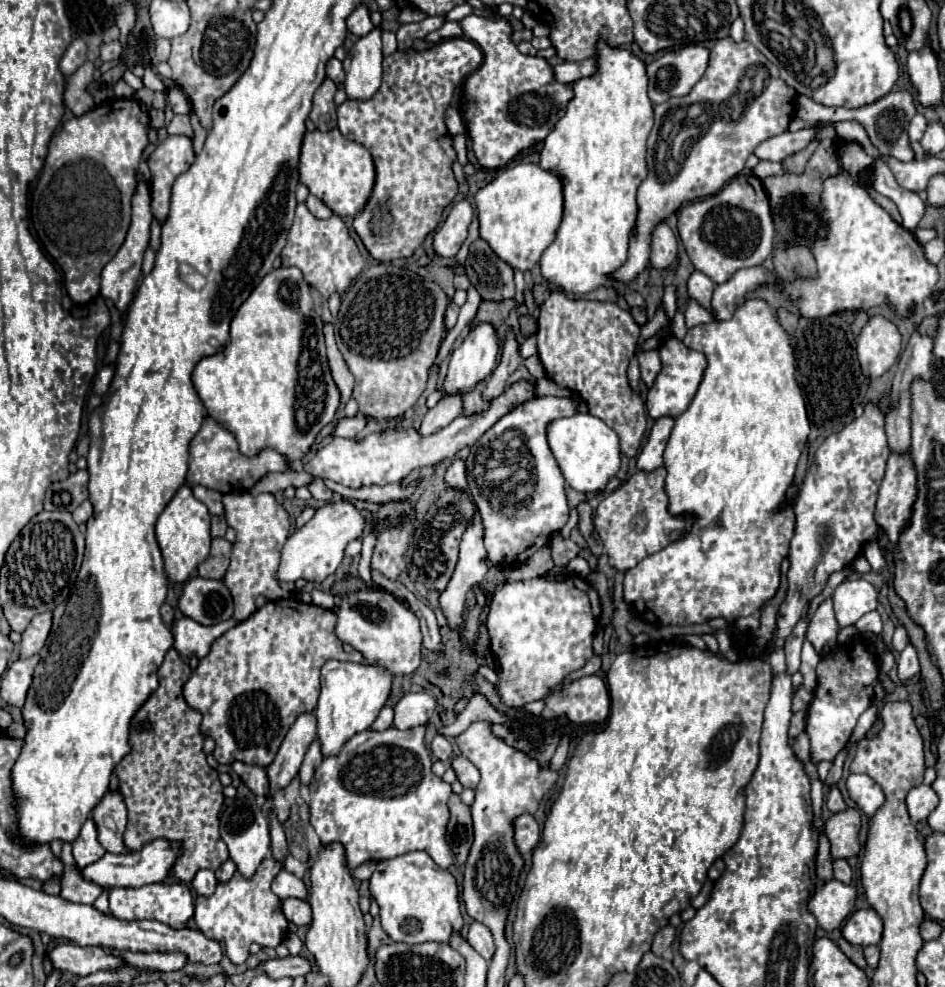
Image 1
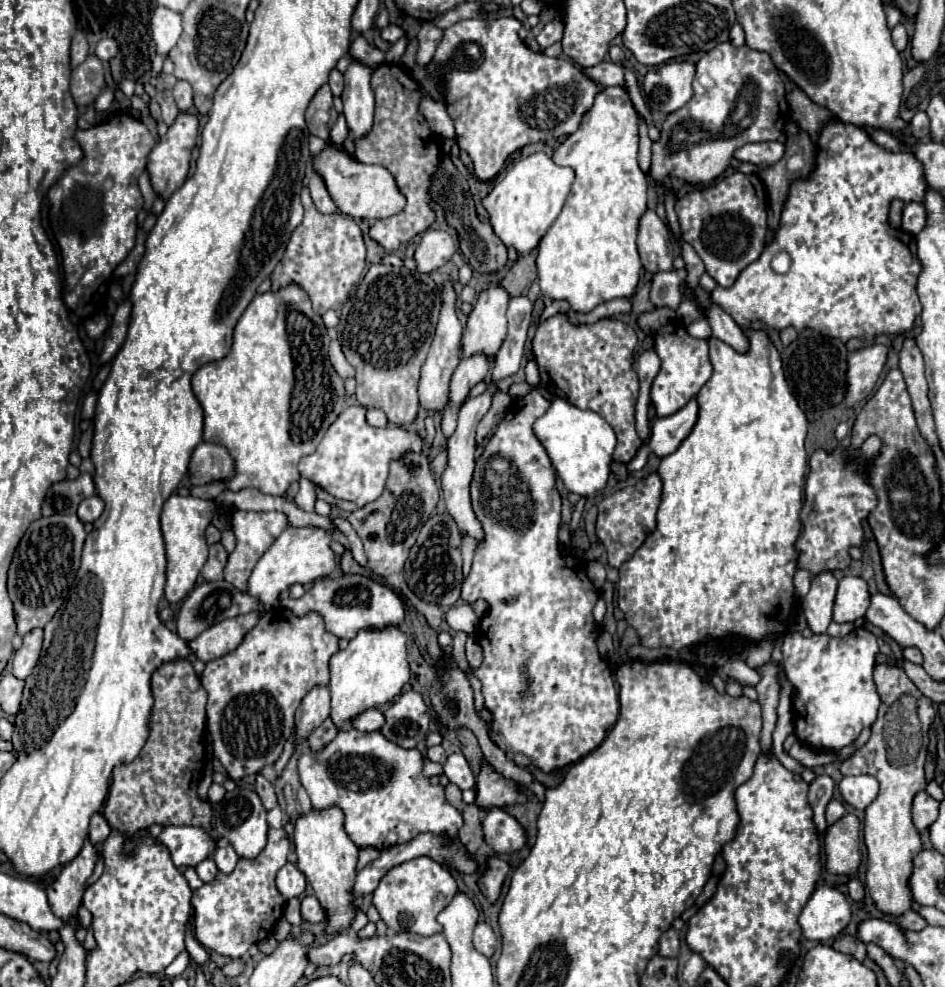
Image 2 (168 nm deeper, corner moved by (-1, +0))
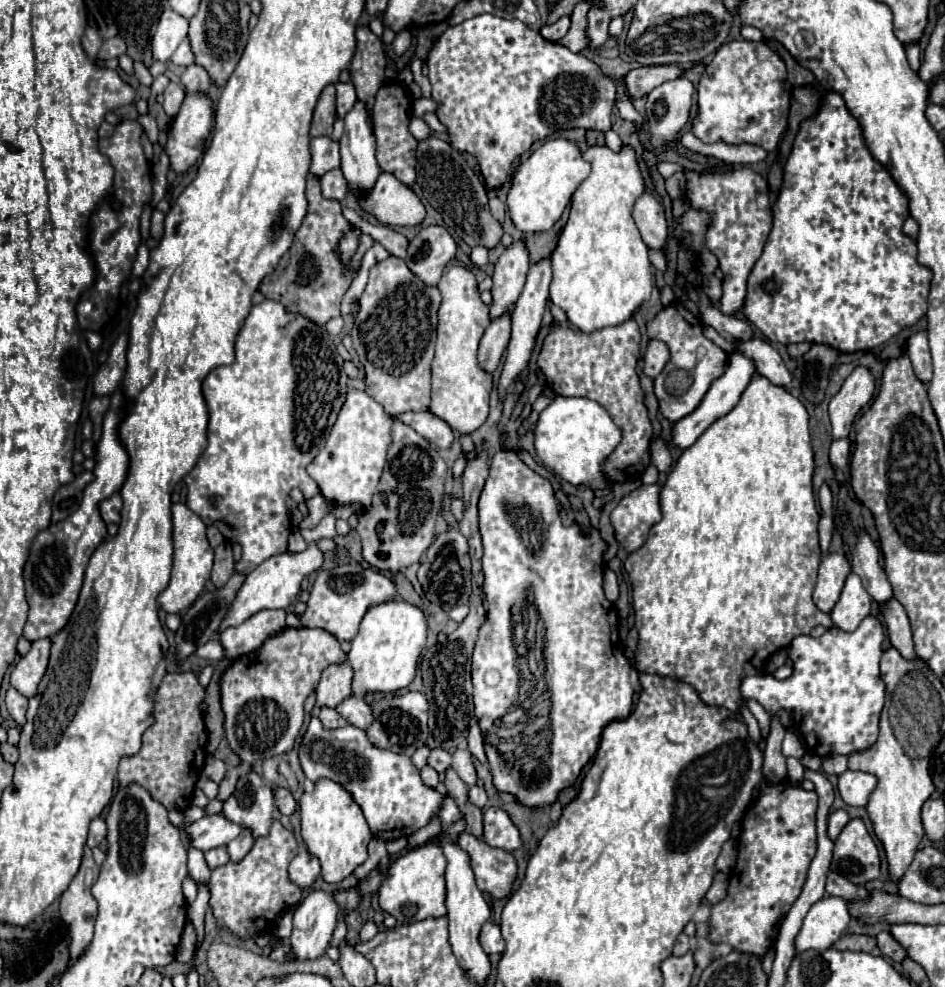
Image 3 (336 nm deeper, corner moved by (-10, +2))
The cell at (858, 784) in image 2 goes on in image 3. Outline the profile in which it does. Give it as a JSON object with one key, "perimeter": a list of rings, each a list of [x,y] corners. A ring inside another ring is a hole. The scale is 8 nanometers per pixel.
{"perimeter":[[[849,769],[843,775],[839,775],[837,783],[841,799],[853,807],[865,807],[875,785],[877,785],[875,775],[863,771],[849,771]]]}

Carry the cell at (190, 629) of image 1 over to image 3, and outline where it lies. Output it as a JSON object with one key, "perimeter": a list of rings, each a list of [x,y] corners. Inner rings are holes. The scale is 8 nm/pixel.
{"perimeter":[[[265,609],[251,615],[247,621],[243,621],[243,625],[223,629],[223,633],[219,633],[219,641],[225,649],[225,657],[235,659],[239,655],[255,651],[269,635],[285,627],[285,615],[287,613],[283,609],[275,611]]]}

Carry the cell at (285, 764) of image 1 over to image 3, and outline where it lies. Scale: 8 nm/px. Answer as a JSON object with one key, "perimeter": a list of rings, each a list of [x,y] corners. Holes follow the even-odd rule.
{"perimeter":[[[347,663],[343,665],[329,665],[323,675],[321,681],[315,689],[317,695],[317,707],[331,707],[335,709],[343,699],[351,697],[351,677],[353,671]]]}

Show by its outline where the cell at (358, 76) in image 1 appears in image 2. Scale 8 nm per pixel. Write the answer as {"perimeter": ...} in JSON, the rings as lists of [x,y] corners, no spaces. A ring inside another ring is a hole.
{"perimeter":[[[352,61],[348,71],[344,73],[346,87],[342,93],[342,103],[344,103],[348,135],[344,139],[342,149],[352,157],[356,151],[356,141],[366,137],[372,129],[374,93],[370,89],[370,75],[372,75],[372,69],[356,61]]]}

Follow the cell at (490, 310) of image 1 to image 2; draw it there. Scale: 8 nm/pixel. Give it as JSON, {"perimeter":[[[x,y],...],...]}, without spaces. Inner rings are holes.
{"perimeter":[[[532,249],[528,255],[518,257],[518,261],[512,265],[506,277],[502,277],[502,287],[510,291],[510,297],[514,295],[526,295],[532,281],[536,279],[536,249]]]}

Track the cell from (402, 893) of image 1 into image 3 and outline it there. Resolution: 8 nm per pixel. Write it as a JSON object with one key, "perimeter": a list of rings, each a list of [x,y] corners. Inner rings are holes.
{"perimeter":[[[425,843],[405,855],[401,855],[389,869],[389,877],[379,889],[379,905],[383,911],[393,915],[397,923],[415,923],[429,917],[445,915],[445,869],[447,859],[437,845]]]}

